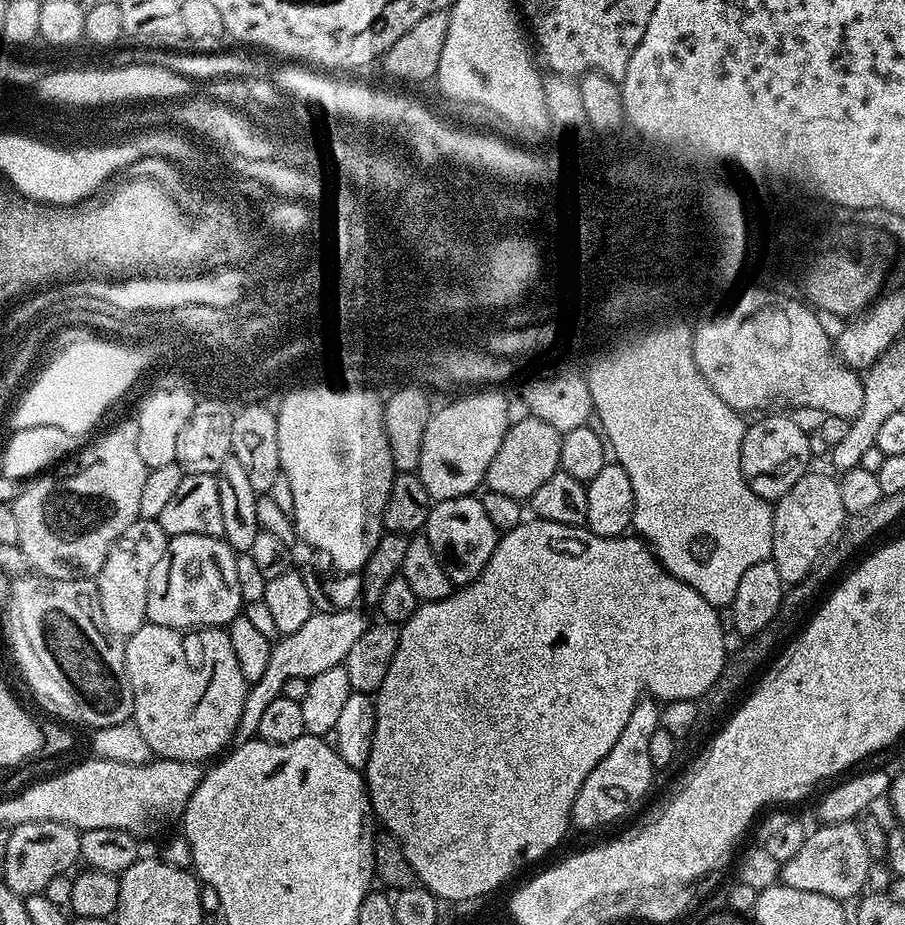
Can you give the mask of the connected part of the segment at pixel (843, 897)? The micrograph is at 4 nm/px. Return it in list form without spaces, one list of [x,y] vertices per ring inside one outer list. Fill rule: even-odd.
[[[859,823],[824,824],[819,827],[816,829],[813,827],[809,831],[802,850],[798,850],[798,854],[794,854],[794,858],[790,858],[782,865],[780,880],[794,890],[810,890],[810,894],[826,894],[841,902],[848,902],[851,896],[859,897],[865,891],[864,883],[868,880],[868,864],[870,865],[870,857],[866,842],[863,841],[863,834],[860,833]]]

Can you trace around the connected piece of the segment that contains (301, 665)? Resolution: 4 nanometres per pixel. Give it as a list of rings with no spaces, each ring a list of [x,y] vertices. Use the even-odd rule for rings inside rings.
[[[359,607],[313,611],[312,616],[306,618],[306,623],[297,632],[289,636],[281,635],[273,643],[270,663],[262,673],[262,678],[254,681],[246,694],[242,718],[236,727],[237,741],[251,740],[256,736],[258,722],[262,719],[263,712],[270,707],[270,702],[274,702],[276,696],[281,695],[288,678],[299,676],[310,678],[314,674],[322,674],[322,670],[330,670],[330,666],[344,663],[346,654],[350,654],[354,642],[358,642],[358,638],[362,638],[362,634],[370,627],[370,620],[367,620],[360,611]]]

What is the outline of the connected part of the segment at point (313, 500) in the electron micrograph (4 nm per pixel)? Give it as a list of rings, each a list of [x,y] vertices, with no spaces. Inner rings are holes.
[[[312,384],[309,388],[296,388],[288,392],[280,400],[280,408],[275,409],[276,421],[278,422],[278,454],[280,455],[280,471],[290,482],[290,490],[294,494],[294,510],[290,514],[296,523],[296,534],[301,541],[305,540],[312,548],[325,552],[332,559],[332,564],[337,573],[359,573],[374,554],[374,546],[378,546],[382,529],[384,528],[384,507],[390,494],[392,480],[398,475],[392,461],[392,447],[388,441],[384,414],[386,400],[379,396],[372,388],[331,388],[328,384]]]

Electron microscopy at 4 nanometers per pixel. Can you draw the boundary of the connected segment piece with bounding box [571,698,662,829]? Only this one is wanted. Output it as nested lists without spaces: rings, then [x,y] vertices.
[[[655,699],[639,700],[630,714],[630,722],[622,734],[618,734],[618,742],[610,749],[610,754],[590,770],[590,778],[582,782],[582,790],[578,790],[578,798],[574,798],[571,827],[600,828],[603,824],[612,824],[620,820],[644,795],[652,784],[654,769],[650,762],[650,734],[662,727],[660,723],[661,705]]]

